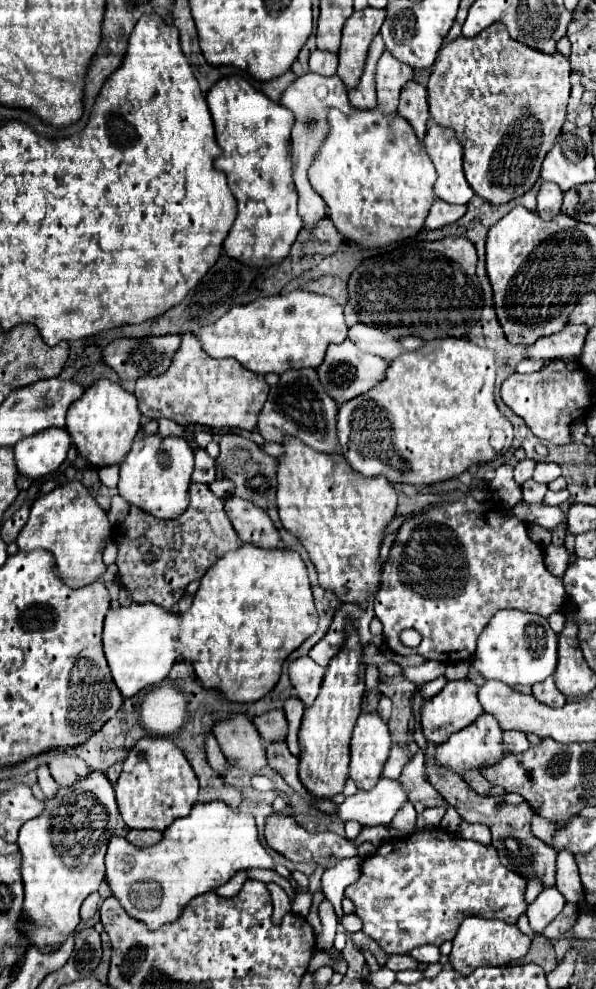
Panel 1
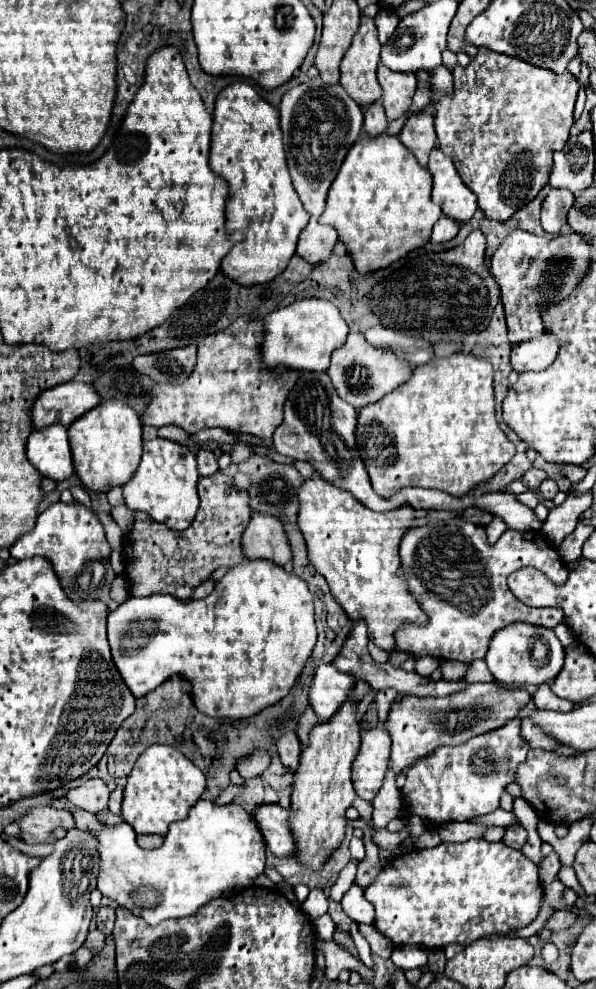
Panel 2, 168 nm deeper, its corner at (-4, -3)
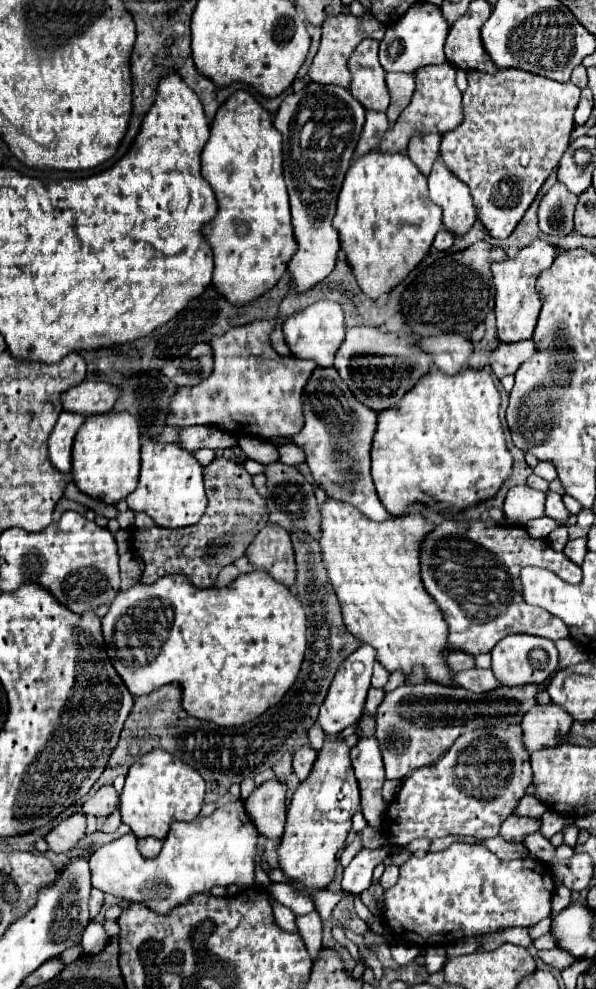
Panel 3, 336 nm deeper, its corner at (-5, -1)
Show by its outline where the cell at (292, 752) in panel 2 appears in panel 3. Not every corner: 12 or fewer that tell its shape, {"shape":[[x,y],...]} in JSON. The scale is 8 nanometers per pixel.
{"shape":[[310,746],[296,750],[294,774],[304,782],[318,752]]}

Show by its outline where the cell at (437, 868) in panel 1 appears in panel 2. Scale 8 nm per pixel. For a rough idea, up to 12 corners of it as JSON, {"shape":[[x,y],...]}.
{"shape":[[475,838],[397,856],[363,892],[395,946],[521,930],[535,862]]}

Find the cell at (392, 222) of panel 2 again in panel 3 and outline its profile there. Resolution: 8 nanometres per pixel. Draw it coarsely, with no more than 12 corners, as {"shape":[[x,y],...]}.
{"shape":[[408,154],[346,172],[332,224],[370,300],[422,262],[442,208]]}

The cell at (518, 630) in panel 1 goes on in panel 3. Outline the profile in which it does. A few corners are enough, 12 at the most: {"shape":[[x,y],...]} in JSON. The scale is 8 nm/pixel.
{"shape":[[512,634],[492,648],[504,686],[546,682],[558,664],[552,640]]}

